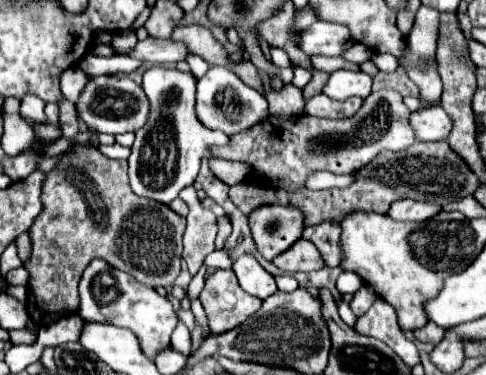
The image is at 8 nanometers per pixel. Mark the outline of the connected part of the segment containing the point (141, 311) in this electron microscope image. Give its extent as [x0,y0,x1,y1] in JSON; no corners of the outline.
[79,259,177,359]

